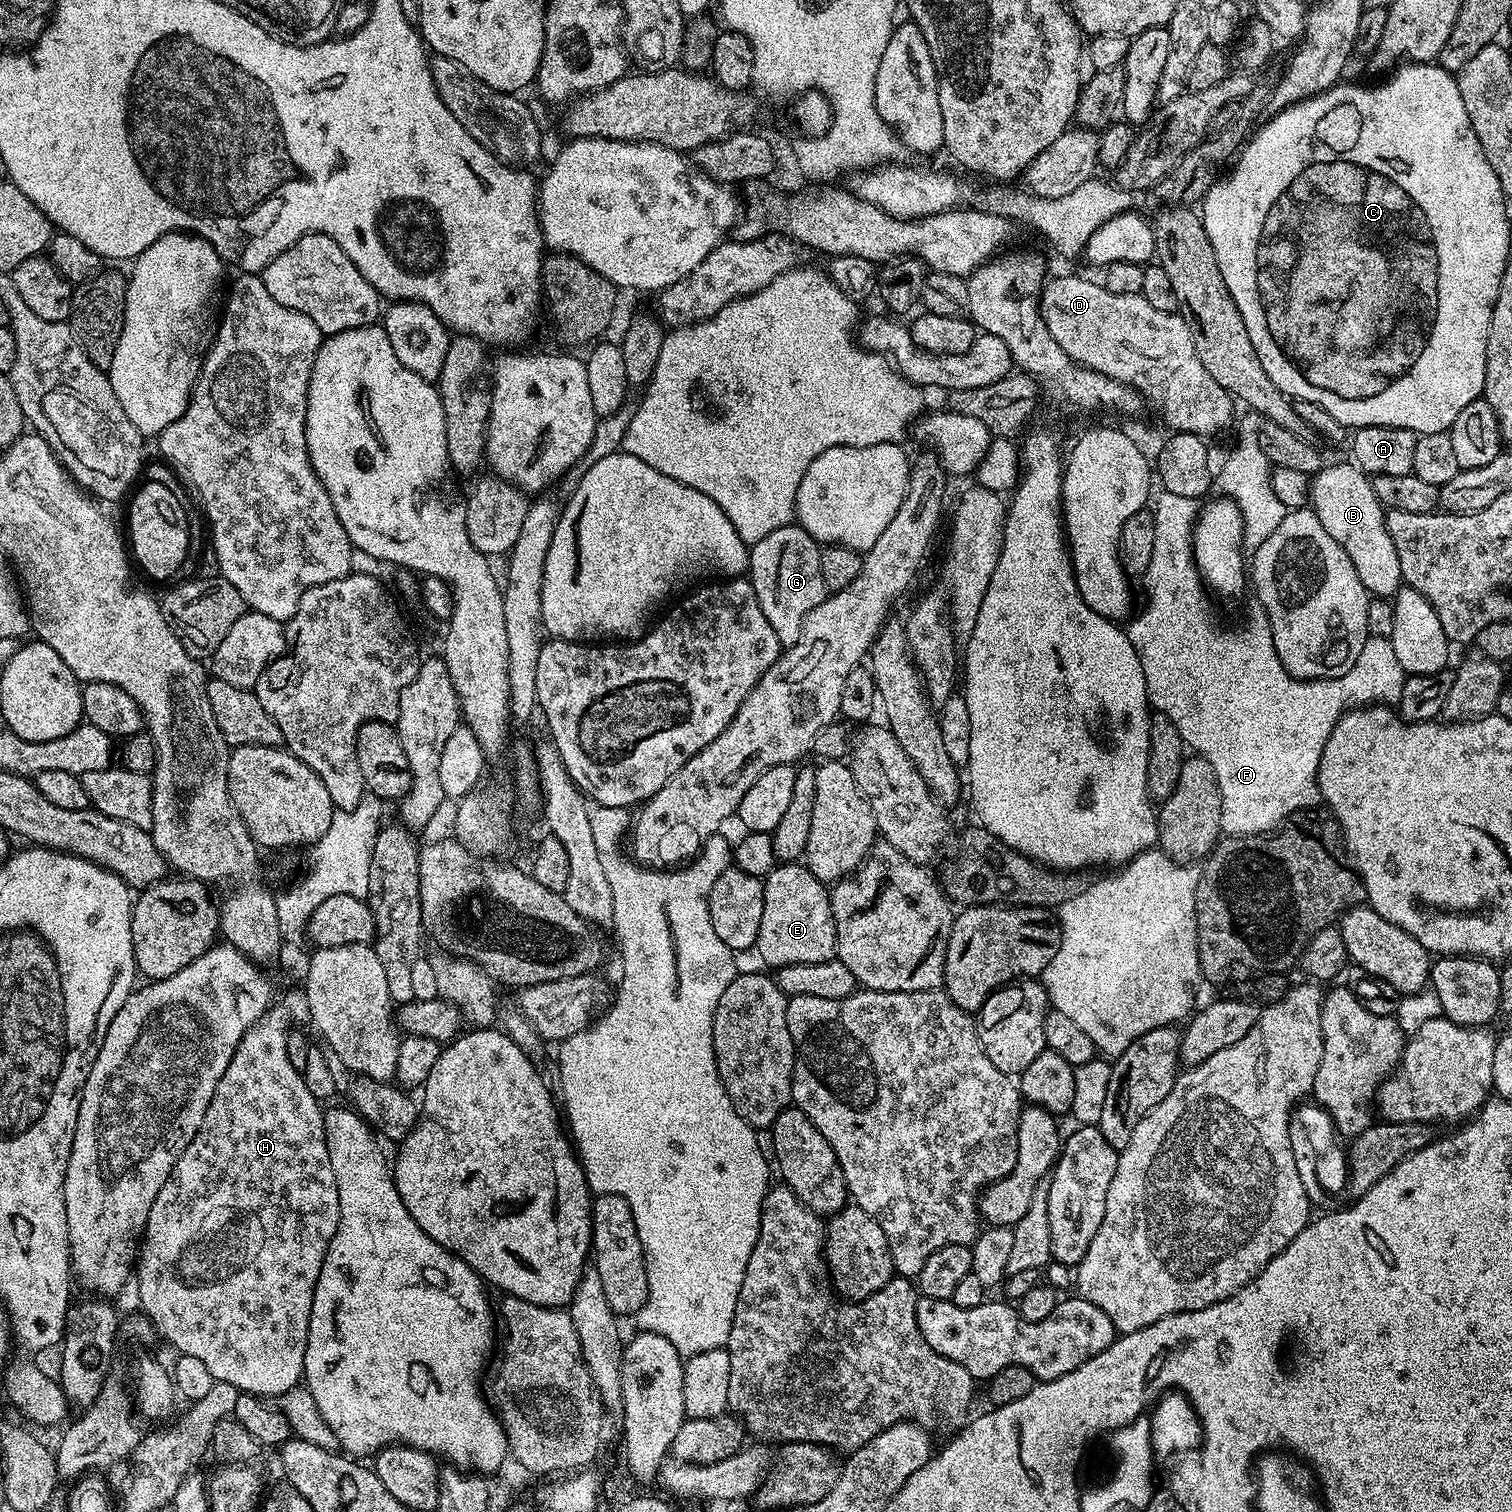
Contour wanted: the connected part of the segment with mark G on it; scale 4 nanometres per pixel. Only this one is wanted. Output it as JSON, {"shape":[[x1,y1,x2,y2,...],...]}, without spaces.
{"shape":[[796,522,766,534,766,538,751,545,747,575,754,586,754,594,758,594,758,605,781,646,791,646,800,641,806,614,826,598,820,550,821,545,816,539]]}

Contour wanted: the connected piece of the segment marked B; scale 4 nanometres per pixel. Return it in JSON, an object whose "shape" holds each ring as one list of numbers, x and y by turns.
{"shape":[[1329,463,1315,473,1309,481,1309,505,1323,527,1326,534,1337,542,1350,558,1358,574,1358,578,1369,592,1377,599,1391,599,1402,586,1401,563,1398,562,1398,552,1394,549,1393,539,1385,530,1385,509,1373,492,1372,482,1368,474,1361,471,1355,463]]}

